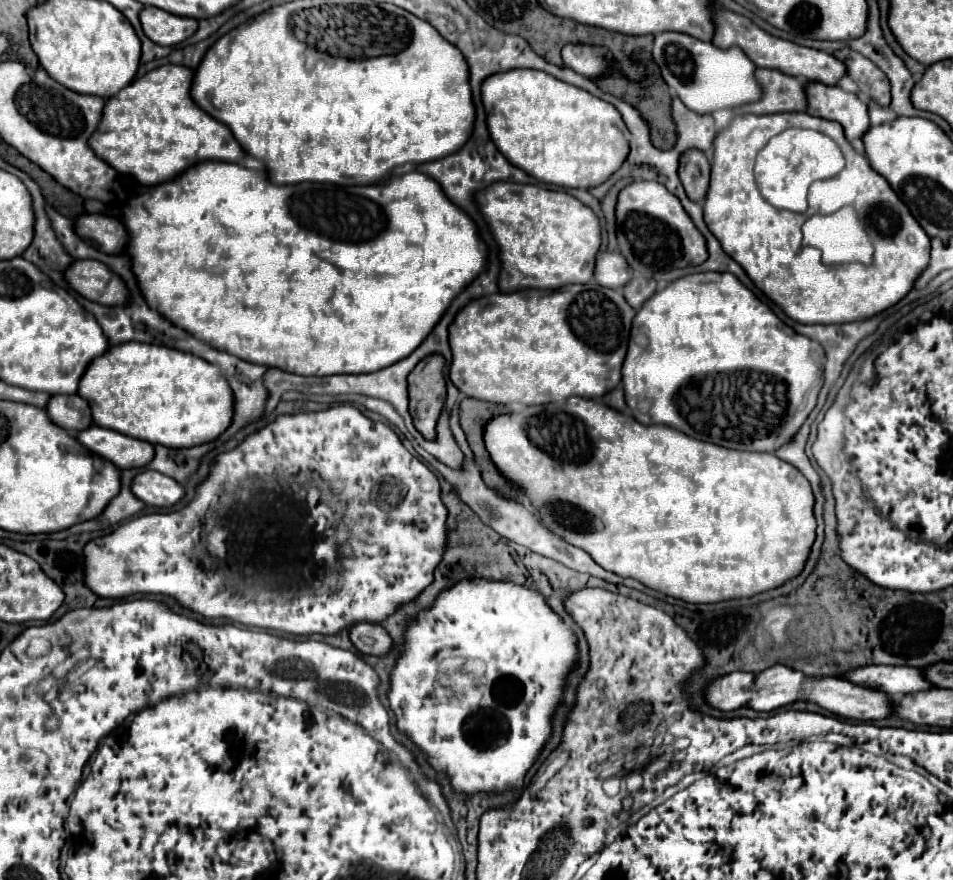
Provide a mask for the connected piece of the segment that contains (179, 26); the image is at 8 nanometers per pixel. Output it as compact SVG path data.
M146 6L140 12L140 22L144 34L160 46L176 46L190 38L198 28L198 22L194 18L180 18L154 6Z

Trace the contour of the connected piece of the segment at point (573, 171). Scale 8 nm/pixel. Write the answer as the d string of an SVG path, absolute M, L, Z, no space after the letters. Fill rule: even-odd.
M510 70L510 74L496 74L494 78L488 78L482 84L482 102L486 108L490 138L494 138L498 150L502 150L514 166L526 170L526 174L534 176L538 182L590 190L604 184L616 170L620 170L630 154L630 132L612 104L584 92L582 88L550 78L540 70Z

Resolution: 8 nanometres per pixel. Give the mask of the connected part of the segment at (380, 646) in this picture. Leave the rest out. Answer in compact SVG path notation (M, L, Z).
M372 622L354 624L350 628L350 640L358 652L372 654L372 656L386 654L392 644L386 630L380 624L372 624Z

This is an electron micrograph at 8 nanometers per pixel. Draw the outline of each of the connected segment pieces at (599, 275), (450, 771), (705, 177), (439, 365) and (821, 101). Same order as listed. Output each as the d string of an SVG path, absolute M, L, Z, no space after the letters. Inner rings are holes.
M600 252L594 280L606 288L622 290L634 276L634 270L628 266L626 258L618 252Z
M462 578L454 586L444 588L434 598L434 602L432 602L430 608L420 610L414 618L406 618L404 646L402 646L402 652L398 654L398 658L396 658L394 668L390 670L390 690L388 690L390 710L396 716L396 728L402 734L406 734L426 754L426 760L428 760L428 764L430 764L430 768L434 772L446 774L446 778L450 780L450 786L452 786L452 792L454 794L464 796L464 798L470 798L474 794L504 794L504 792L512 792L512 790L518 790L518 788L524 786L526 772L534 766L534 762L538 760L540 752L544 750L544 746L552 738L552 734L554 734L552 716L554 716L556 708L564 700L564 686L568 682L568 676L576 670L576 664L578 664L578 640L576 640L576 634L548 606L548 602L546 602L546 598L542 594L538 594L536 590L532 590L528 586L520 586L520 584L514 584L514 582L502 582L502 580L500 582L494 582L494 580L486 580L486 578ZM456 656L462 656L462 658L478 658L478 660L482 660L486 664L486 672L484 672L484 678L482 678L482 698L478 702L476 710L474 708L448 708L448 704L442 704L436 698L434 682L436 682L436 674L438 674L440 662L446 660L446 658L456 658Z
M688 150L680 160L680 180L692 202L702 204L710 182L710 162L704 152Z
M434 354L418 362L408 378L410 414L426 440L436 440L436 424L446 402L444 358Z
M810 84L806 86L808 94L808 114L836 120L848 140L862 138L870 128L868 106L852 92L844 92L840 86Z

